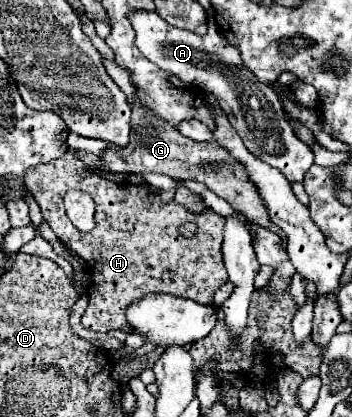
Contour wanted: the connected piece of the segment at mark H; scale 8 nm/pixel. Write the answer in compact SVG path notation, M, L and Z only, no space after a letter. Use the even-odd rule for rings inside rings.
M68 151L55 161L29 167L24 175L24 183L41 207L43 219L47 219L67 249L85 259L87 271L93 277L93 285L87 289L89 305L81 317L83 327L97 331L97 325L127 325L125 309L129 303L151 293L165 295L171 291L175 297L213 305L213 293L227 283L221 253L225 217L213 209L193 215L175 201L163 203L159 189L151 185L115 183L87 169L85 163ZM69 189L91 191L97 209L93 231L81 233L65 215L63 198ZM187 221L197 221L199 225L193 237L183 237L177 231Z

